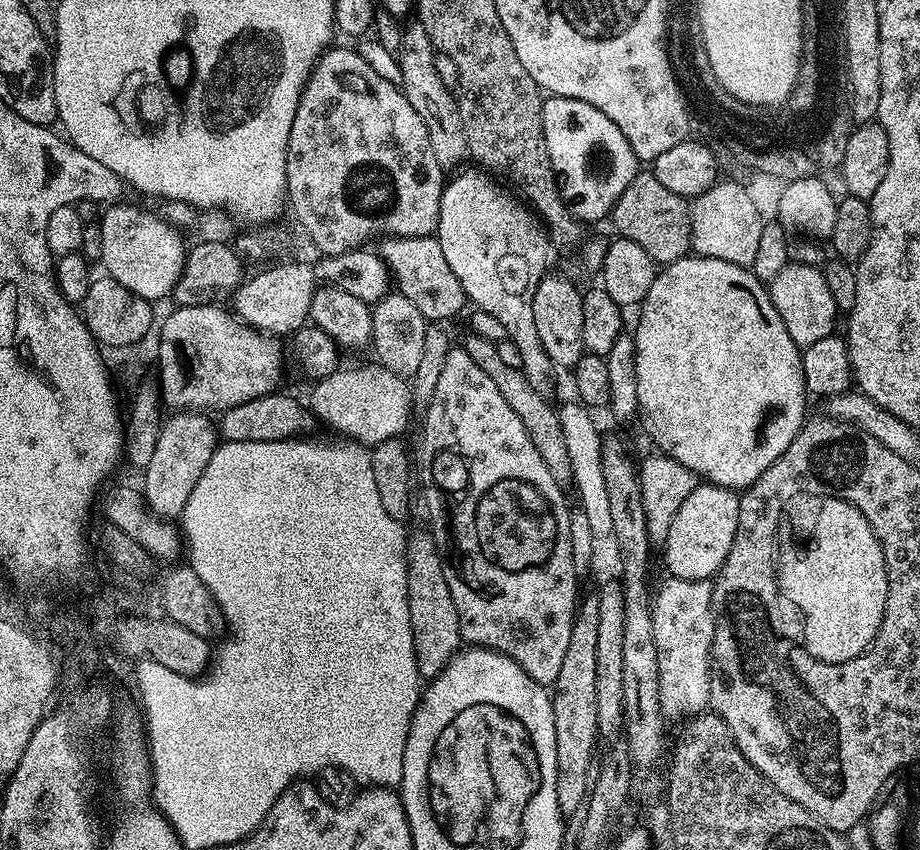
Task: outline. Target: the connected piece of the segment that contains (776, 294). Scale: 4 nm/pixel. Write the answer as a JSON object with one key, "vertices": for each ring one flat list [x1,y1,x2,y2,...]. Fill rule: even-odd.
{"vertices":[[789,262,767,285,767,290,774,302,774,310,778,310,778,318,786,322,786,330,799,348,809,348,814,346,814,342,833,335,835,328,832,327,836,324,838,313,834,306,834,294,830,294,820,268]]}

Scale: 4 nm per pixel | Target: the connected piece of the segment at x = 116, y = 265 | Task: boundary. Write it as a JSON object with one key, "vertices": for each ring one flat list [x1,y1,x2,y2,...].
{"vertices":[[116,204,98,223,102,230,102,256,99,263,103,271,113,276,126,290,134,290,149,302,171,297,174,286,182,274,186,243,179,231,163,215,135,208,132,204]]}

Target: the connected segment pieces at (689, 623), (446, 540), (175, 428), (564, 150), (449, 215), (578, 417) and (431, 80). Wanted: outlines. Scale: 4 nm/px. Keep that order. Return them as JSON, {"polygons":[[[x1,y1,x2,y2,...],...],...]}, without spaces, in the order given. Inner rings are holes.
{"polygons":[[[668,576,665,581,656,592,656,600,654,596,651,601,654,646,658,654,660,708,668,718,691,718,697,712,705,711,712,699,712,584,708,580,687,580,677,576]],[[453,347,451,351,446,354,442,372,438,377,438,384,434,389,433,400,430,402,427,411,423,413,422,418,424,418,424,437,420,440,420,466,418,462,418,472,419,475,420,472,424,475,424,500,428,503,428,520,432,523,432,525,430,525,430,531,445,559,444,573,446,574,446,586,450,586,450,594,448,596,454,598,454,606,460,615,460,639,468,646,491,648,494,652,501,652,504,656,510,657,514,662,518,662,518,666,522,666,522,670,526,670,526,674,530,674,530,678,534,678,534,682,538,682,545,686,551,686,558,678,558,670,561,668,562,662,566,658,566,646,570,646,570,630,572,629,572,623,576,617,576,605,578,603,578,595,576,596,576,581,578,581,578,575,574,568,570,544,570,504,564,501,565,489,558,482,554,482,554,476,550,474,550,470,547,469,546,462,542,462,542,454,538,454,538,450,534,450,534,442,530,442,530,434,526,434,526,426,522,426,522,422,518,419,518,414,514,414,514,410,510,410,510,405,506,402,506,398,502,398,502,393,499,392,498,386,494,386,494,382,491,378,470,359,470,354,466,354,463,347]],[[180,410,172,417,165,419,160,425,158,434,158,446,154,446,154,455,150,457,150,466,146,466,142,477,142,491,144,501,148,504,148,511,157,518,180,518,183,517,184,507,194,490,198,486,198,478,206,470,210,458,218,447,218,428,215,423,207,420,207,415,201,414,196,410]],[[549,95,544,100,542,126,556,184,568,211,581,222,600,220,603,216,605,219,638,171,638,161,630,142,626,142,626,134,602,110,594,110,590,102,565,96]],[[466,170,445,183,440,198,436,237,450,270,454,271,462,284,465,297,471,303,473,301,479,311,493,315,505,326,508,339,521,351,522,370,527,380,542,392,552,378,554,365,542,346,534,323,533,294,547,271,550,241,539,217,519,197,502,190,502,186,489,175,474,170]],[[570,400,563,407,560,406,557,412,562,424,562,432,565,435,566,450,569,451,572,484,580,498,578,506,586,513,595,539,602,540,604,537,607,539,613,530,613,523,611,521,606,482,603,481,602,473,602,434,598,432,589,409,585,408,579,401]],[[419,22,404,24,401,34,401,48,398,61,401,68,399,89,403,92,406,102,414,106,418,118,426,126,426,134,430,138,430,146,434,146,434,158,438,158,441,168,451,169,451,164,460,164,468,156,466,134,462,130,460,107,456,101,453,89,442,82,438,74,438,66,434,66,436,49,430,42,430,34,426,34,424,27]]]}

